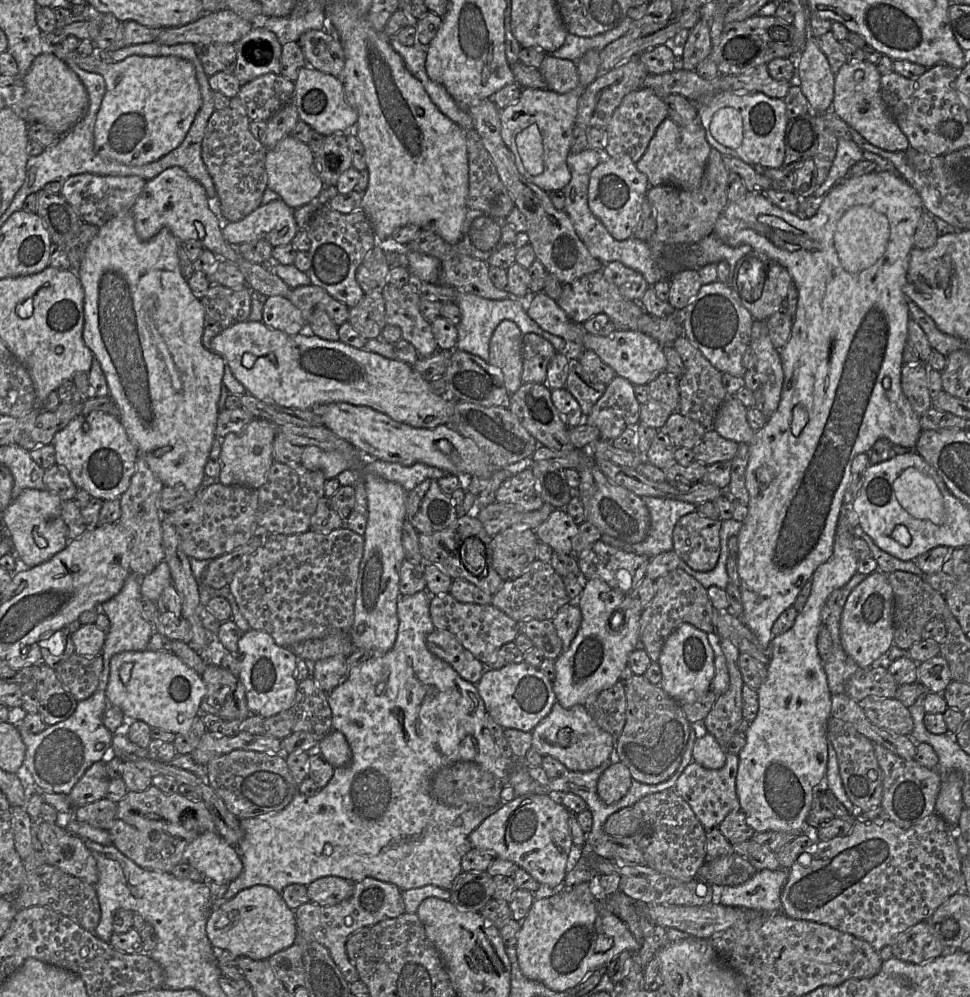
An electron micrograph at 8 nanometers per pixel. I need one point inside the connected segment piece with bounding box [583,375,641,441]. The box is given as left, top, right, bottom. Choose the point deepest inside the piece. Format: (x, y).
(617, 409)

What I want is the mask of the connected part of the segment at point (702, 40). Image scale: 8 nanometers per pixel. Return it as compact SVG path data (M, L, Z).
M699 20L690 30L690 34L681 50L679 67L686 70L696 70L712 50L711 22Z

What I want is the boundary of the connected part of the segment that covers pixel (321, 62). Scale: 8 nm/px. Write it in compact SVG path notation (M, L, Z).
M309 30L297 41L308 66L341 81L345 66L343 47L337 36L326 30Z

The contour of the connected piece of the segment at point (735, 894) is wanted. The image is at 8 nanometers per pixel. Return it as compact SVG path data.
M764 869L737 886L712 886L714 903L763 913L781 912L781 891L787 877L786 869Z

